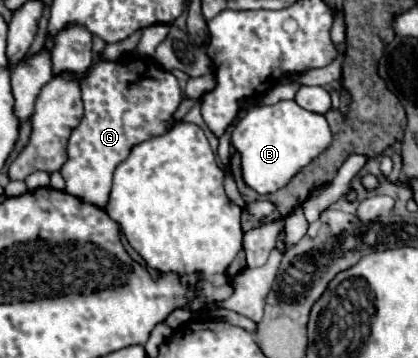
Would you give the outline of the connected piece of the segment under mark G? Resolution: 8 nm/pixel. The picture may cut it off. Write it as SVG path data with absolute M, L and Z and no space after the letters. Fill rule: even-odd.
M93 36L93 66L81 82L83 118L69 138L69 160L61 168L67 184L65 192L89 204L105 206L111 190L113 172L123 162L129 150L157 134L165 134L173 122L173 112L181 102L177 78L161 68L153 58L147 60L105 60L105 42ZM139 72L157 72L157 78L141 76Z

